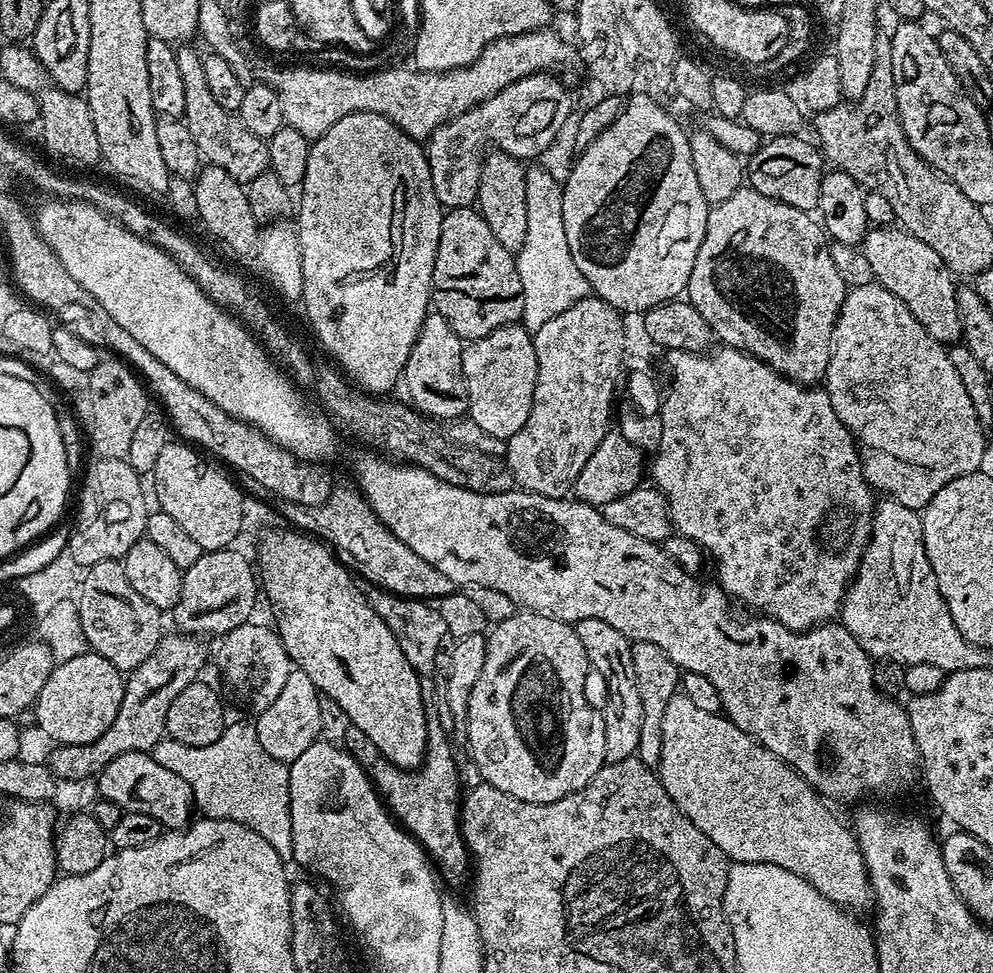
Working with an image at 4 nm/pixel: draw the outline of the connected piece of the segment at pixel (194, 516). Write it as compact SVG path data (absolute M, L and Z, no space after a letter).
M170 443L166 450L162 450L158 466L154 466L150 476L156 479L159 511L170 514L170 518L179 522L205 552L213 552L237 543L236 535L241 534L244 527L243 502L246 496L236 489L235 482L227 476L229 473L223 467L217 466L211 459L203 460L199 455L204 457L191 443Z

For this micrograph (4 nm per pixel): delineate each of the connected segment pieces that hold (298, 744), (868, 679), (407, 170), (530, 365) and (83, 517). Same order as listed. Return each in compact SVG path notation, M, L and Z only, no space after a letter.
M293 670L286 679L281 694L266 711L257 715L254 734L259 744L272 758L290 764L312 744L317 743L321 730L321 710L318 705L320 693L305 672Z
M365 451L365 456L360 456L356 460L356 480L359 491L362 493L368 505L374 510L374 514L385 526L390 529L399 540L406 542L418 558L430 562L434 570L442 570L450 582L457 586L474 583L479 586L486 586L506 594L515 606L521 609L537 612L543 616L552 616L556 620L563 620L565 624L576 625L579 620L586 618L602 618L602 622L614 626L630 642L654 642L654 646L666 650L676 667L684 672L703 674L705 678L710 678L714 682L714 690L718 690L718 698L722 698L722 712L729 720L738 726L746 734L750 734L766 750L778 754L782 762L791 766L806 783L815 788L825 801L832 800L860 800L863 796L868 796L871 792L896 792L908 784L908 779L912 776L912 771L918 768L918 753L914 734L910 730L910 718L903 703L891 700L886 693L880 692L876 685L876 676L872 673L873 657L869 656L866 650L846 630L839 622L825 622L815 625L807 630L797 630L782 626L782 622L772 619L763 614L748 614L743 616L740 612L728 608L730 597L727 592L720 589L719 584L709 582L703 584L693 573L682 570L674 558L670 558L664 553L663 547L655 540L638 538L638 534L630 534L630 530L618 530L618 526L610 526L606 522L603 511L597 505L584 504L582 501L572 498L557 498L555 496L543 496L533 492L523 490L513 490L506 493L476 493L472 489L459 488L442 478L438 478L430 470L420 468L416 464L406 464L397 462L384 454L377 454L375 451Z
M355 112L346 114L346 118L338 118L326 134L311 141L306 162L306 178L299 189L298 210L300 206L300 253L302 254L302 282L304 283L304 298L302 309L308 315L308 324L314 335L320 339L320 344L329 352L327 355L363 391L373 394L388 394L395 384L403 377L406 358L410 358L410 350L420 333L422 322L428 317L432 299L432 275L434 274L434 258L438 254L438 234L442 226L444 212L434 194L434 182L430 178L427 151L421 141L413 140L404 133L397 124L387 120L382 114L374 112Z
M523 323L507 324L486 334L486 338L471 341L462 354L462 370L468 391L467 415L495 438L509 440L511 436L518 434L518 430L522 430L522 426L526 426L526 418L530 418L530 406L538 378L538 358L532 337L533 333L526 331Z
M96 458L93 461L83 473L84 485L80 488L76 525L73 526L66 545L69 556L84 570L98 562L123 561L126 550L130 550L130 546L134 546L134 542L144 536L150 511L150 505L144 501L144 488L140 485L141 473L132 469L127 460Z

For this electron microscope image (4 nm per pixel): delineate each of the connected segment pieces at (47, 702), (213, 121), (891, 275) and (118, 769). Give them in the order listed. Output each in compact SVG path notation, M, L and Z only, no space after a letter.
M91 650L78 658L56 664L34 705L37 726L50 739L56 740L52 742L57 745L89 744L94 738L102 738L102 734L110 730L110 722L118 718L124 681L125 677L113 664Z
M188 46L176 48L178 71L182 74L182 90L186 93L186 106L184 107L184 115L182 117L184 125L190 130L190 135L194 137L194 142L198 145L201 157L203 157L207 163L213 164L214 166L222 166L222 170L226 170L226 174L230 174L230 178L234 178L238 183L246 186L263 172L269 171L268 141L258 138L258 134L250 134L250 130L246 130L246 126L242 126L242 122L237 113L225 110L225 108L215 100L214 94L210 94L210 85L206 83L204 56L201 55L201 53L196 53L192 48L184 47Z
M872 226L864 236L862 250L866 254L866 262L870 262L870 270L875 283L890 290L890 294L894 294L894 298L901 300L910 310L910 314L914 314L914 318L918 318L918 322L922 322L922 326L926 330L926 334L930 334L930 338L934 338L945 346L951 346L961 339L962 318L958 318L957 277L946 266L946 262L942 262L942 258L938 258L936 251L930 250L930 246L926 246L926 242L922 242L922 238L914 238L914 234L910 234L899 226Z
M149 753L118 754L118 758L114 758L114 762L110 762L95 777L95 784L99 795L118 805L121 812L150 814L150 818L158 818L161 829L186 828L193 819L194 801L190 786L186 786L186 781L178 778L174 770L166 770L166 766L162 766L162 762L155 760Z

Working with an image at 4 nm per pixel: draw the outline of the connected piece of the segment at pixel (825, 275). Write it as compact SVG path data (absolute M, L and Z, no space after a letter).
M751 186L739 188L726 202L709 207L706 234L702 246L698 246L694 270L690 270L686 299L706 318L706 326L721 345L766 362L766 366L794 382L819 385L830 362L834 326L846 295L834 258L830 258L829 243L821 221L813 213L766 198Z

